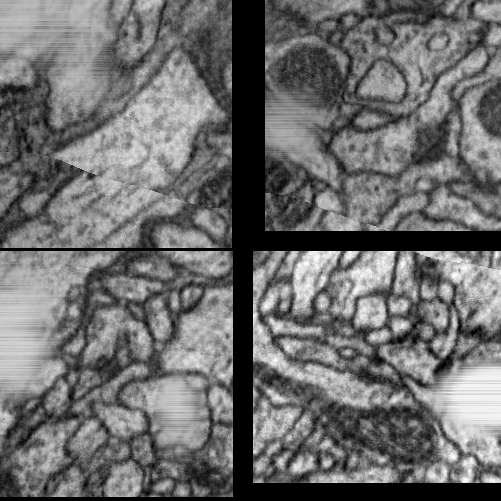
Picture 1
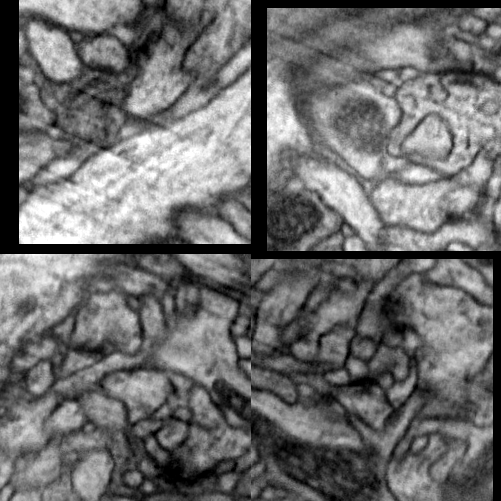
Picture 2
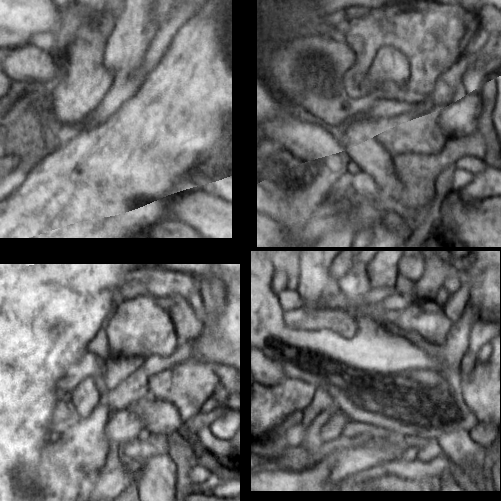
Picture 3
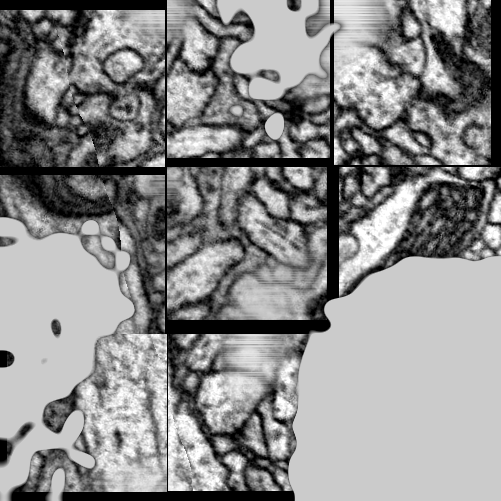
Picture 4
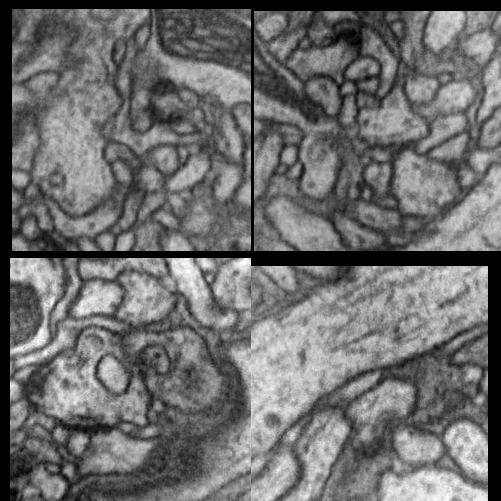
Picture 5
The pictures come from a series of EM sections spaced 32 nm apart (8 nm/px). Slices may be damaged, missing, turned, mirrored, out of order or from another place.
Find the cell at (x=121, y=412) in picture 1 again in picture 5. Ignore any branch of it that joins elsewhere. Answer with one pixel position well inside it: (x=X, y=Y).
(x=416, y=86)

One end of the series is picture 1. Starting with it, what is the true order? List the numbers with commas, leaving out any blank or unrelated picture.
1, 2, 3, 4, 5

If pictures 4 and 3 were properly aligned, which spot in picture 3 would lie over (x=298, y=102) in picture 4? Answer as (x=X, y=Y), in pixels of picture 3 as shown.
(x=458, y=233)

